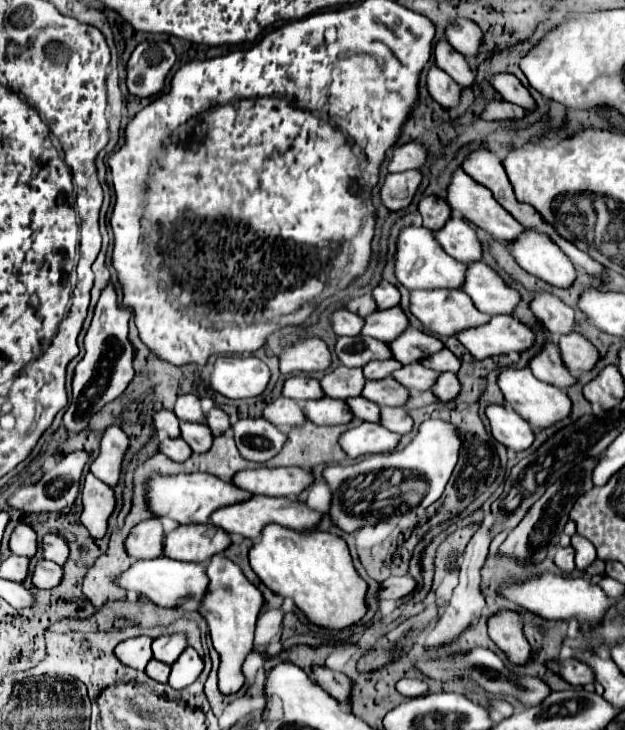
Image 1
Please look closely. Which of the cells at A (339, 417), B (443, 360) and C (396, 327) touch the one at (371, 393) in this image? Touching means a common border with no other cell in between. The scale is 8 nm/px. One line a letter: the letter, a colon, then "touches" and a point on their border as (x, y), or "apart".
A: apart
B: apart
C: apart

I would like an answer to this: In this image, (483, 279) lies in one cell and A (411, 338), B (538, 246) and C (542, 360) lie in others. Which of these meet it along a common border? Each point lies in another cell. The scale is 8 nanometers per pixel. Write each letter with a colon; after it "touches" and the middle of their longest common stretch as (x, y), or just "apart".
A: apart
B: apart
C: apart

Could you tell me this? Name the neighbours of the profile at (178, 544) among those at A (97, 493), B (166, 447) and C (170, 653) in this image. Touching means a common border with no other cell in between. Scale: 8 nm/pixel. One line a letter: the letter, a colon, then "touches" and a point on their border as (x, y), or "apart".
A: apart
B: apart
C: apart

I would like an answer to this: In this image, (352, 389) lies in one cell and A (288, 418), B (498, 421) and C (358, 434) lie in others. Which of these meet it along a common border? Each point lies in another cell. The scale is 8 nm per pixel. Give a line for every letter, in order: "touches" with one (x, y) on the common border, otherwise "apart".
A: apart
B: apart
C: apart

